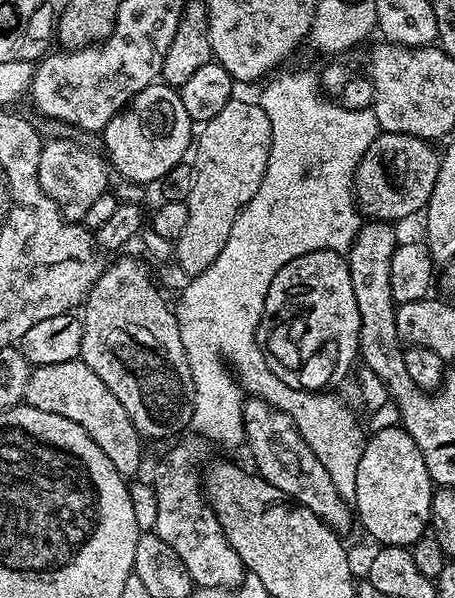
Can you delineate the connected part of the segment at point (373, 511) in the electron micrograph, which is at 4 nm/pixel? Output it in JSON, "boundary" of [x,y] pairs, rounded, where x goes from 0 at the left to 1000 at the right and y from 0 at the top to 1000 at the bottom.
{"boundary":[[[886,712],[840,714],[800,739],[793,773],[785,778],[776,855],[785,875],[826,901],[826,910],[901,916],[905,908],[941,893],[949,819],[947,793],[943,784],[934,784],[934,764],[925,764],[916,737],[899,731]]]}

